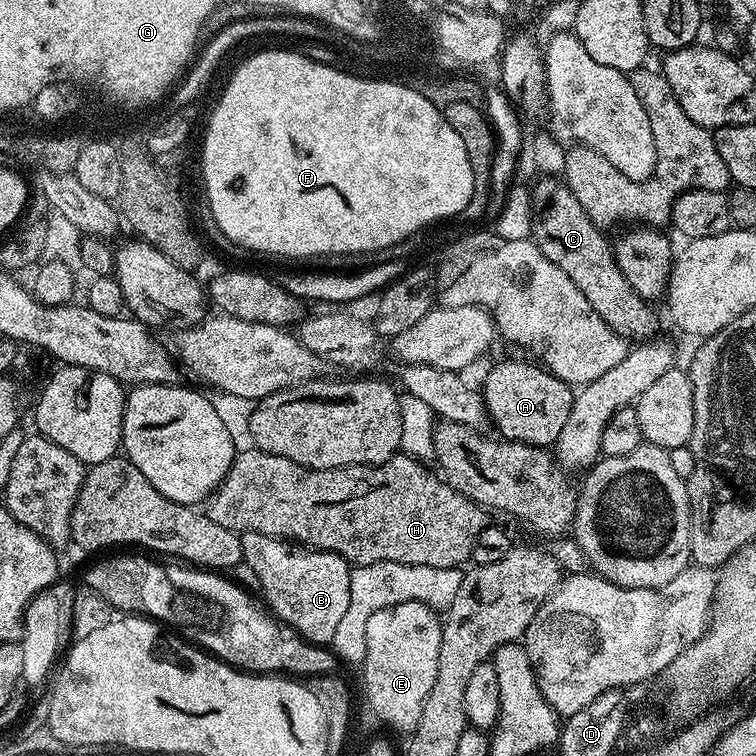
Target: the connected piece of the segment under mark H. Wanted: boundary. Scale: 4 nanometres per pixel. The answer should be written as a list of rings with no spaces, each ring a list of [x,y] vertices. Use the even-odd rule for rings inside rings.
[[[248,446],[248,449],[237,451],[234,462],[230,466],[230,470],[226,474],[226,478],[221,482],[216,488],[216,491],[208,497],[206,501],[206,514],[210,518],[210,522],[218,522],[218,526],[226,526],[226,530],[234,530],[241,534],[245,532],[257,532],[258,534],[266,534],[267,536],[273,536],[279,540],[287,540],[289,542],[295,542],[297,544],[303,544],[306,548],[317,548],[320,552],[333,552],[342,557],[343,560],[347,560],[349,565],[359,566],[361,564],[377,564],[385,560],[386,562],[398,562],[399,564],[417,564],[418,566],[434,566],[435,568],[460,568],[461,566],[467,565],[472,558],[472,547],[474,546],[474,538],[478,538],[478,534],[482,532],[484,528],[489,527],[490,516],[485,509],[481,508],[479,504],[474,503],[470,498],[466,498],[462,494],[458,494],[454,491],[450,485],[444,483],[443,479],[431,467],[428,469],[429,465],[427,463],[421,462],[409,456],[407,454],[397,454],[392,456],[386,462],[381,464],[359,464],[358,466],[350,466],[349,468],[331,468],[330,470],[318,470],[317,468],[307,468],[302,466],[298,462],[294,462],[290,458],[278,458],[278,454],[266,454],[260,451],[259,448],[255,446]]]

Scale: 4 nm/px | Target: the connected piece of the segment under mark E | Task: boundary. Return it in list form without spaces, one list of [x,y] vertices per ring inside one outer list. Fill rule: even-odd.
[[[415,600],[374,610],[366,618],[364,696],[380,720],[411,733],[422,718],[426,694],[438,678],[438,650],[442,646],[442,616],[437,609]]]

